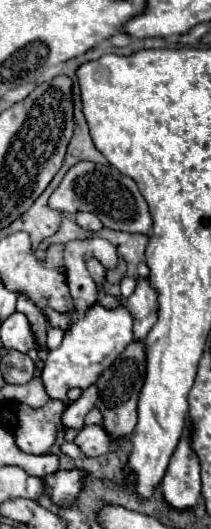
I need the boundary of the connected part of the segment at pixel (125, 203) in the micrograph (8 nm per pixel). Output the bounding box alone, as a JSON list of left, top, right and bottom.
[48,161,152,235]

